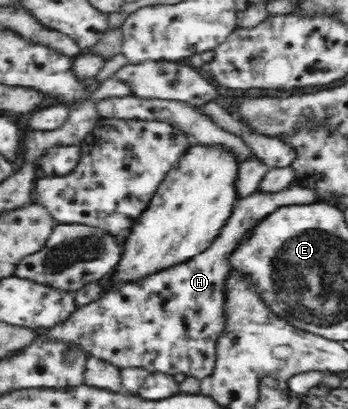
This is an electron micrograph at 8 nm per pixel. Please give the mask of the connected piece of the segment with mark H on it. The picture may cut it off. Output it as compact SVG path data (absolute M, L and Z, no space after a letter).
M292 186L276 194L256 192L248 198L242 198L238 208L225 220L214 242L188 258L186 262L154 274L146 281L137 283L133 288L112 290L102 297L84 306L76 307L66 318L58 320L52 326L32 327L33 340L36 342L61 342L74 345L86 357L94 357L109 362L119 369L142 367L151 373L167 375L185 374L202 379L210 374L214 366L215 335L222 326L223 286L232 265L234 254L252 238L254 230L260 226L278 207L294 203L313 203L315 194L310 190Z

